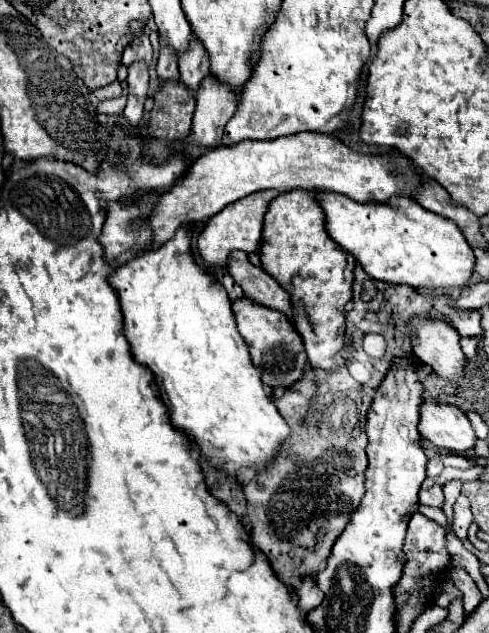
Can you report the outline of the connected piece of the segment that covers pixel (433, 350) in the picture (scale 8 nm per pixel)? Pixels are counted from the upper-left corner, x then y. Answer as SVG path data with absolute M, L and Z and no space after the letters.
M414 320L412 346L422 364L428 364L444 380L464 378L466 356L460 348L460 334L440 320Z

